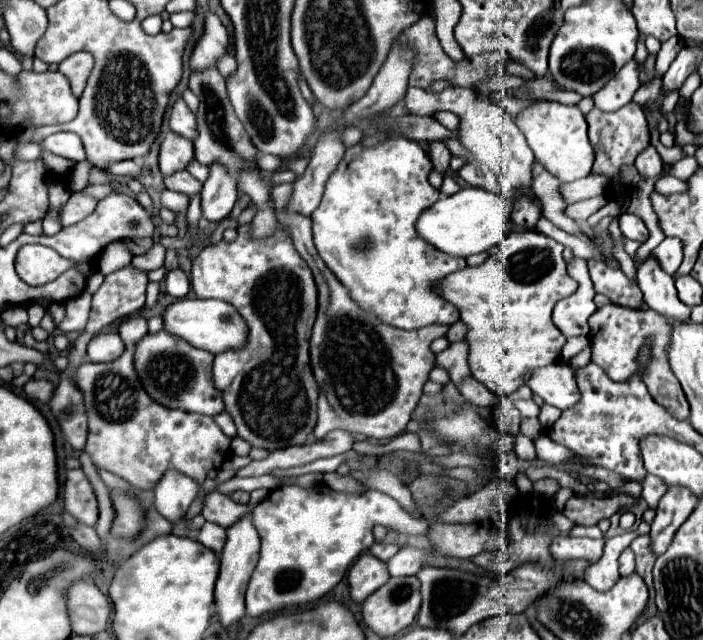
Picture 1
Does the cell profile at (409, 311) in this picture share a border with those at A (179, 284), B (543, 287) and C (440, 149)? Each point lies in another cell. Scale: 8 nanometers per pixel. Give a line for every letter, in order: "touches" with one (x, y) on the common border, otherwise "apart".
A: apart
B: touches (445, 297)
C: touches (429, 156)

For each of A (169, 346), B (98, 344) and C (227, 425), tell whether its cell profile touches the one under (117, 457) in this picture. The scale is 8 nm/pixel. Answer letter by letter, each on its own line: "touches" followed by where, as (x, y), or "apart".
A: touches (149, 395)
B: touches (116, 357)
C: touches (221, 428)

